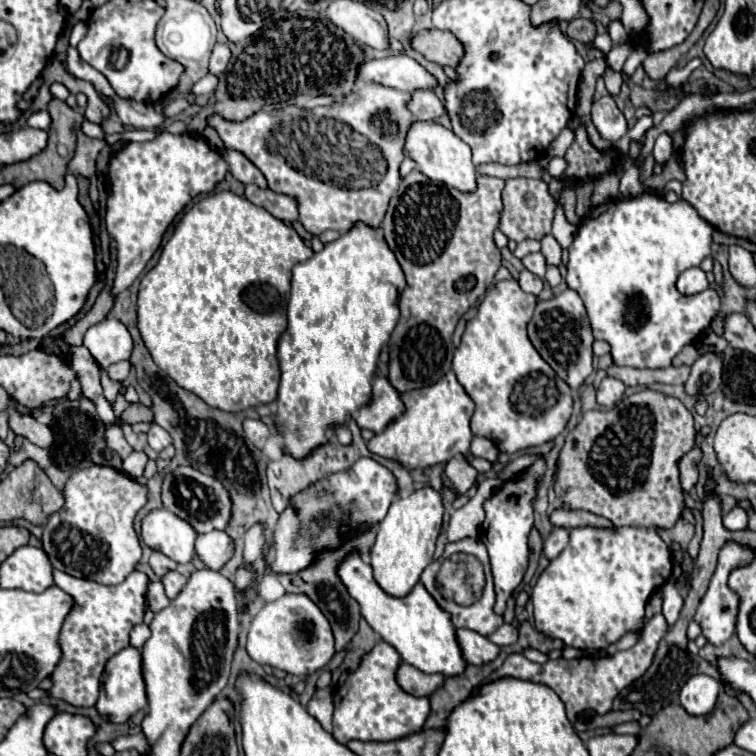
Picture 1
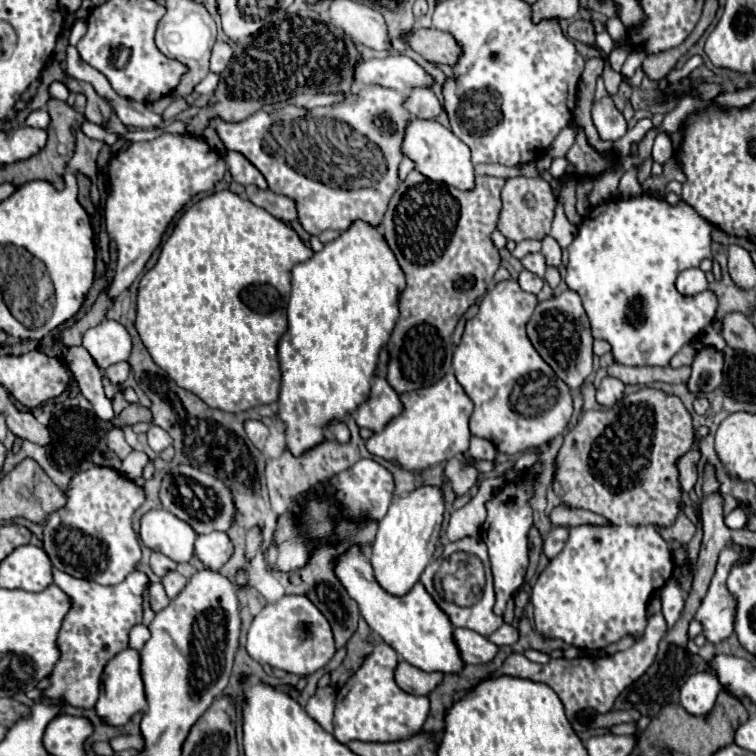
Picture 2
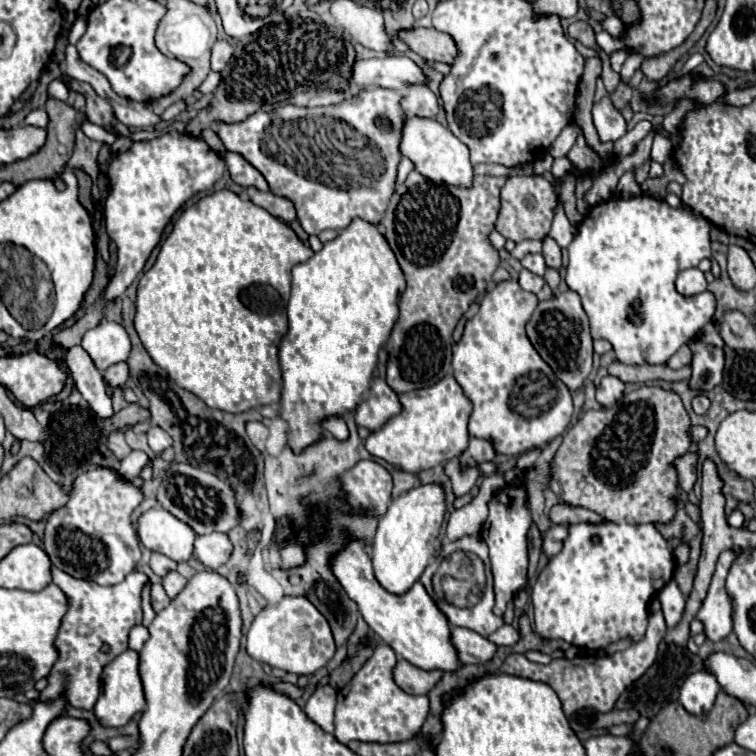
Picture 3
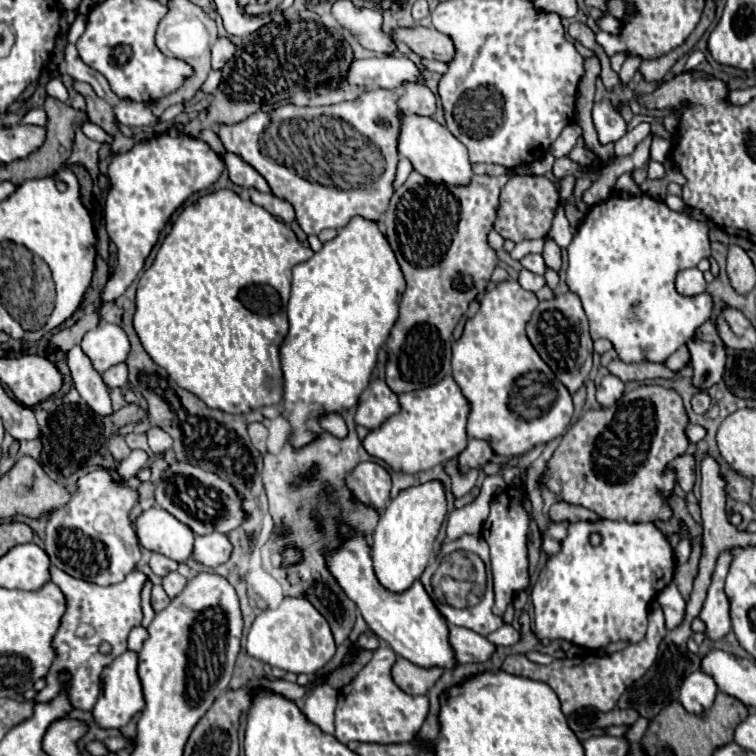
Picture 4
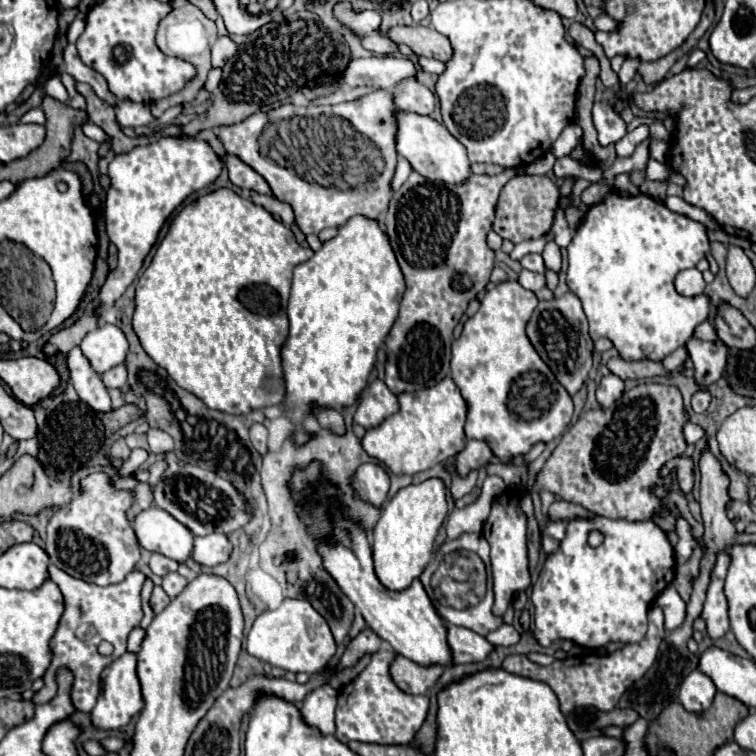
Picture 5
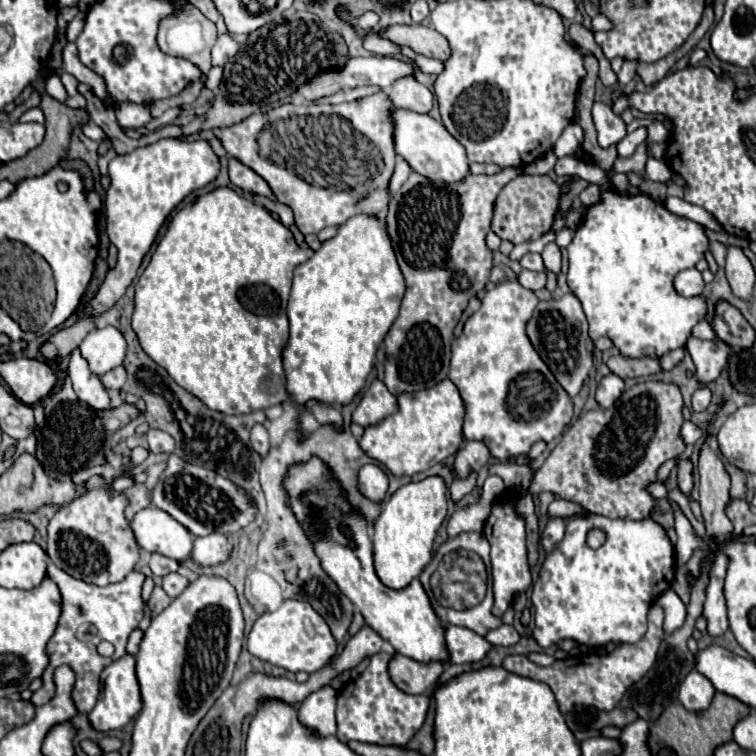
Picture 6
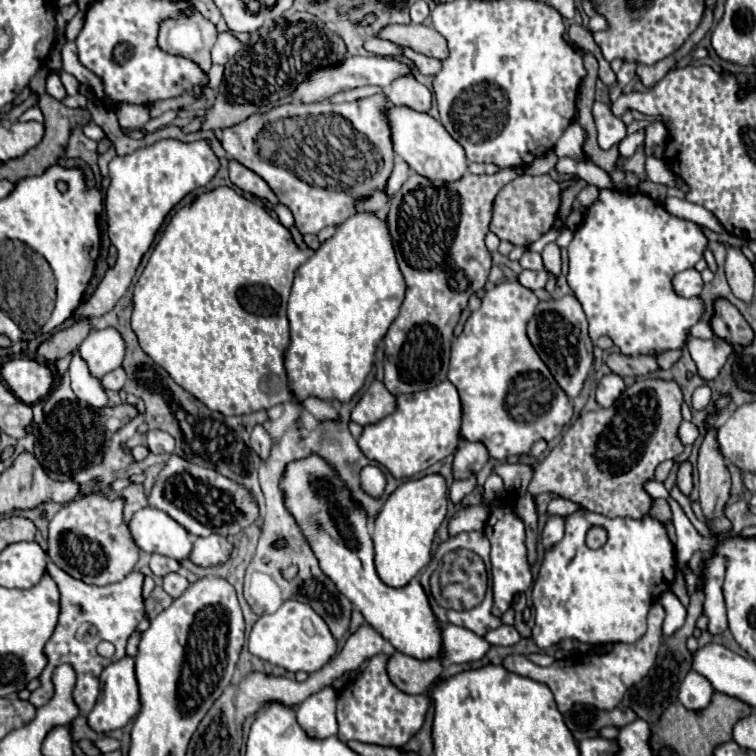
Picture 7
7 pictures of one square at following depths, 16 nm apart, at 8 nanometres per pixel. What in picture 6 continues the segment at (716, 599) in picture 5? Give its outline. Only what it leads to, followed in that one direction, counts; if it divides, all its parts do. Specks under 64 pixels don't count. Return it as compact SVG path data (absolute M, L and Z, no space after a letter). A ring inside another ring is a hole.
M718 554L714 564L712 564L710 582L708 582L708 588L706 588L704 612L702 612L702 616L708 622L708 634L712 638L722 636L730 626L728 624L728 614L726 614L726 598L724 598L724 592L722 592L726 568L728 568L728 556Z

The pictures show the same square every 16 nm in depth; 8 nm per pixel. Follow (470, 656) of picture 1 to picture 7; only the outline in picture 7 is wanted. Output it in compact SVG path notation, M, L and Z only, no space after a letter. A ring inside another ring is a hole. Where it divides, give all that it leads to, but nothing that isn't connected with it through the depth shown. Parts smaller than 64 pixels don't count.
M442 624L442 636L444 636L444 652L446 652L442 666L476 662L484 658L484 654L490 650L490 644L482 636L476 636L472 630L462 626Z

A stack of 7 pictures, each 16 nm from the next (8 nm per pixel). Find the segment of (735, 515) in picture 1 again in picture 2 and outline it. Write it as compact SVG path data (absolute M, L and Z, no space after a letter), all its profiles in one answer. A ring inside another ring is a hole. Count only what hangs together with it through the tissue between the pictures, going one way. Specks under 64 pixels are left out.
M734 508L730 514L724 516L724 524L728 528L732 528L732 530L746 528L746 522L748 522L748 516L746 516L746 512L742 508Z

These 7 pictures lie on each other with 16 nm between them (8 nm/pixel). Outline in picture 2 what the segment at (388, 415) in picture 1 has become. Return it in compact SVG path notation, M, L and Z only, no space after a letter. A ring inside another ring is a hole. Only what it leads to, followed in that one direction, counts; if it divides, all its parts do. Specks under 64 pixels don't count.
M376 378L368 402L358 408L356 424L372 432L380 432L394 416L404 410L398 392L388 384L386 378Z

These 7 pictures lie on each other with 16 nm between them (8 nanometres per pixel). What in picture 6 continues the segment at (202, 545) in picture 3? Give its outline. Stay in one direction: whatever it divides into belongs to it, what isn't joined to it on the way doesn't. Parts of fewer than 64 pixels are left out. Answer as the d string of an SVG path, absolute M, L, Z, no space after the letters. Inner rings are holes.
M210 534L204 538L194 540L194 550L192 550L192 560L200 566L216 566L222 564L230 558L232 544L224 534Z

